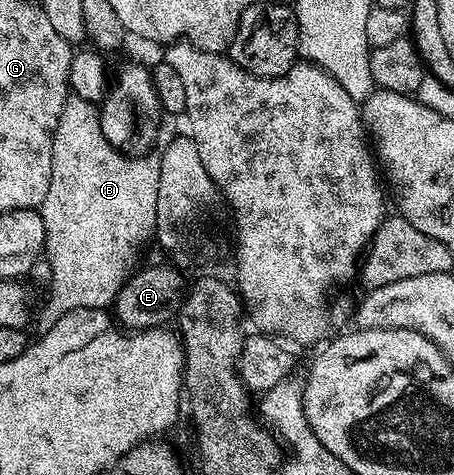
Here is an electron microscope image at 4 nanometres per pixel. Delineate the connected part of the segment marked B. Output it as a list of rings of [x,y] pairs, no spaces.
[[[74,95],[68,96],[65,107],[61,111],[61,119],[57,125],[55,139],[53,141],[53,163],[51,164],[51,182],[49,183],[49,195],[45,195],[41,206],[43,222],[46,231],[46,247],[44,249],[45,261],[48,261],[51,269],[51,293],[41,308],[37,317],[37,333],[45,334],[57,323],[62,316],[75,310],[106,309],[108,310],[120,293],[127,280],[136,270],[137,264],[132,258],[139,245],[145,242],[148,237],[154,234],[156,215],[157,215],[157,183],[161,179],[161,167],[159,166],[159,157],[155,155],[144,155],[141,157],[129,157],[125,153],[113,148],[109,139],[105,139],[102,131],[102,125],[99,122],[99,109],[94,104]]]

